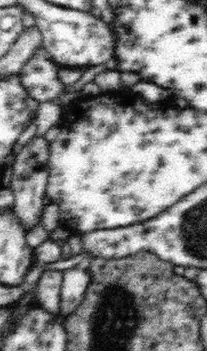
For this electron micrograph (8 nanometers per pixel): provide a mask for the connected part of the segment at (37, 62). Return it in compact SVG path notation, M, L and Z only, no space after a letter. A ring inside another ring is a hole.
M42 46L38 47L38 50L21 68L18 75L22 86L39 104L55 101L64 92L65 85L58 77L59 67L50 58L50 53Z

